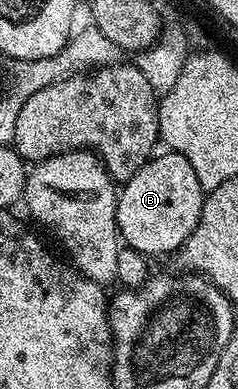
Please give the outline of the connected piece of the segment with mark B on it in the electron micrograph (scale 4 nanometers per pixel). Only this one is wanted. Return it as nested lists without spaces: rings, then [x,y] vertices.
[[[167,149],[148,159],[133,177],[129,177],[127,183],[122,184],[115,204],[115,220],[119,226],[119,234],[122,242],[148,257],[154,255],[167,255],[178,252],[184,241],[191,236],[197,221],[201,217],[203,208],[203,196],[205,194],[201,181],[197,181],[197,173],[193,173],[193,165],[184,155],[178,155],[176,151]]]

